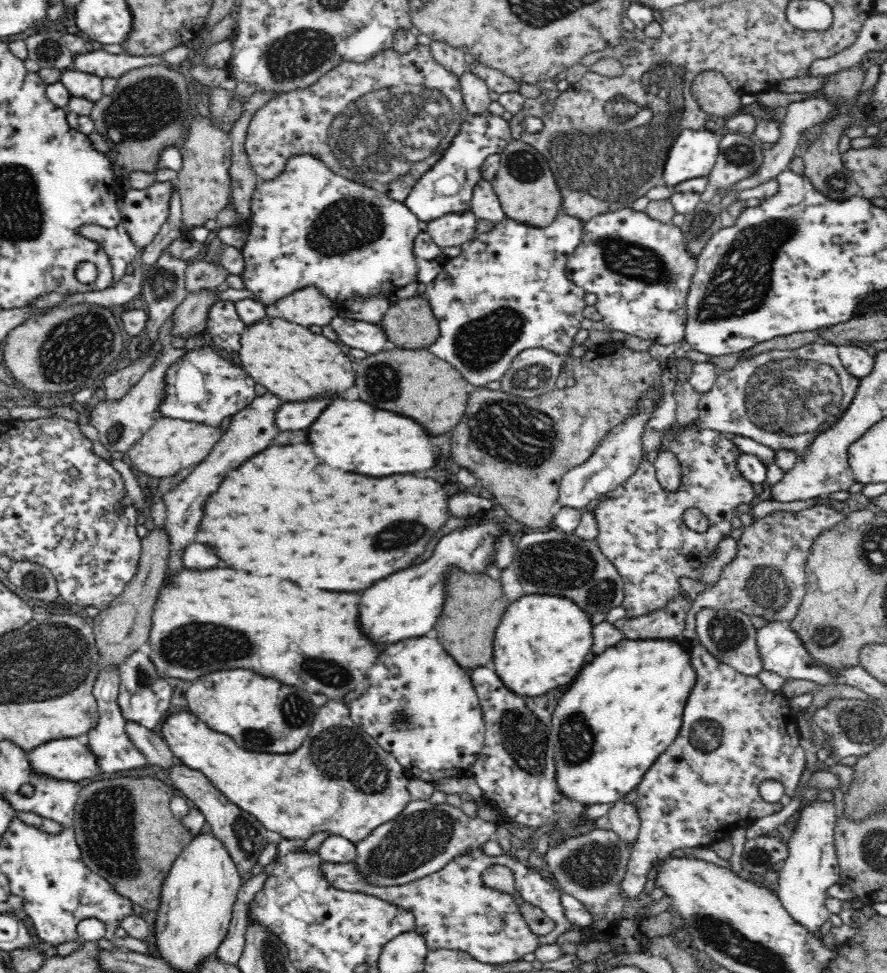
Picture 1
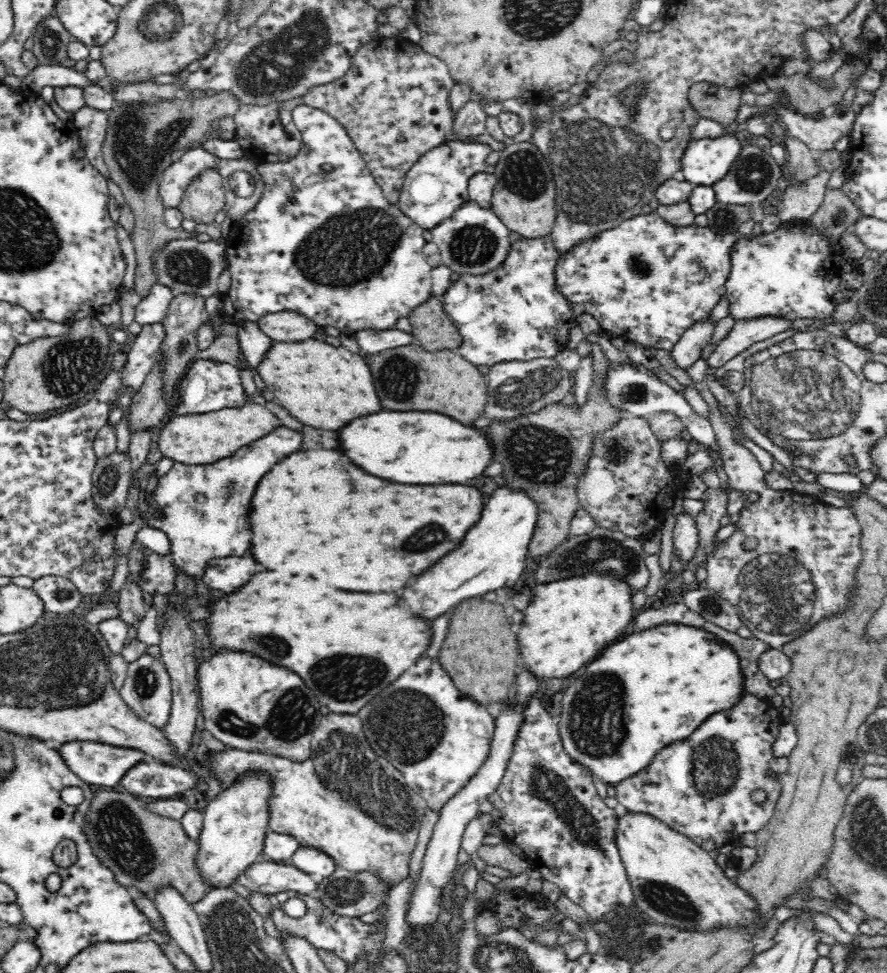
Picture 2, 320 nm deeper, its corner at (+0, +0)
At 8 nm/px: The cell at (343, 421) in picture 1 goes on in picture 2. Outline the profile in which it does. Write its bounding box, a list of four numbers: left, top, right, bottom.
[340,412,492,484]

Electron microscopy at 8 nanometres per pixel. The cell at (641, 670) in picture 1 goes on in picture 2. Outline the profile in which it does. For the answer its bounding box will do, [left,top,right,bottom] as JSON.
[557,622,746,787]

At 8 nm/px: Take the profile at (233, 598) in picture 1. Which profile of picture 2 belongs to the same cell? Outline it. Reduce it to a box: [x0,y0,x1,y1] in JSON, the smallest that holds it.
[205,572,432,714]

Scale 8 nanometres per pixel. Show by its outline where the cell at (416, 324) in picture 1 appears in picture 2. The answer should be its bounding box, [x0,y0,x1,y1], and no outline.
[409,296,463,352]

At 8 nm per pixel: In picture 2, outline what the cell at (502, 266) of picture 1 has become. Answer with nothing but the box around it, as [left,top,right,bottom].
[443,237,576,366]

